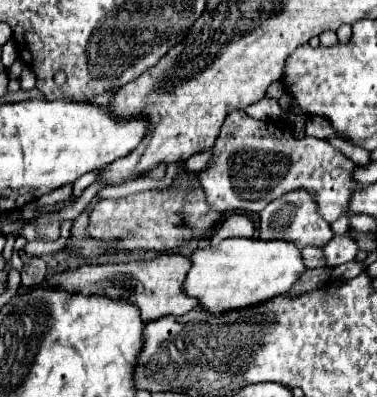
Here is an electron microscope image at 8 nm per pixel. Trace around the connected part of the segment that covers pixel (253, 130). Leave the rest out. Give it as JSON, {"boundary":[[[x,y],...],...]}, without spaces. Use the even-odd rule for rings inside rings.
{"boundary":[[[233,110],[221,126],[213,146],[213,156],[205,170],[199,172],[207,204],[223,214],[261,212],[271,200],[281,198],[295,188],[307,188],[317,196],[323,218],[335,222],[349,208],[351,196],[359,182],[355,180],[357,164],[327,140],[303,136],[295,138],[283,120],[263,122],[249,118],[245,110]]]}

